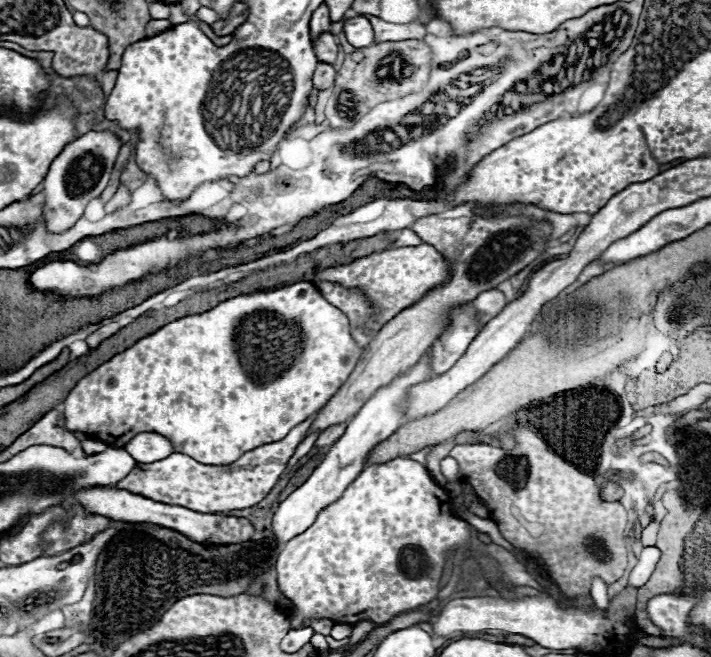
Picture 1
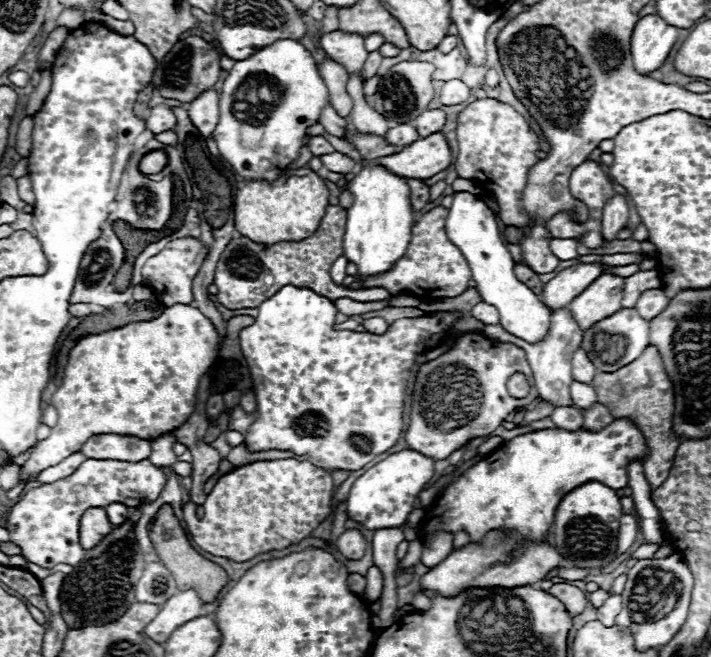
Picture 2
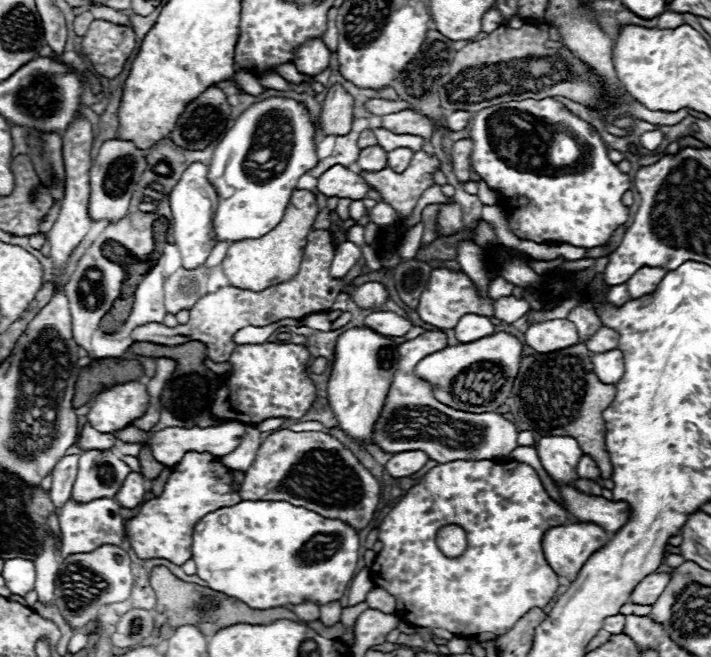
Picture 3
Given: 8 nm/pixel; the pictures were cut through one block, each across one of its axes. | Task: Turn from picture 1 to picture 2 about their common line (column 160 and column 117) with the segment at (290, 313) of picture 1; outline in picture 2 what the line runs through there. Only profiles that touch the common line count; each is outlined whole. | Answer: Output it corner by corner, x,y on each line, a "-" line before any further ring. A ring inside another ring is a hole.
174,304
164,308
158,318
146,322
130,322
122,328
112,328
102,334
88,334
76,342
68,352
62,386
52,394
52,406
58,410
58,422
50,436
40,440
30,458
20,466
18,484
8,490
8,498
18,498
30,476
38,476
44,468
62,462
66,456
78,452
82,444
96,434
136,436
140,440
156,440
166,432
180,428
196,406
196,390
200,378
218,358
218,332
214,324
194,306

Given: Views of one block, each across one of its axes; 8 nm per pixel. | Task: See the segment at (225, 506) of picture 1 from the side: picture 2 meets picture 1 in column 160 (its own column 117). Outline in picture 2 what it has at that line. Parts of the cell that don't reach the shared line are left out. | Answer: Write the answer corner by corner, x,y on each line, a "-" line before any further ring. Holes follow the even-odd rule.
86,458
74,474
56,480
52,484
42,484
20,496
8,514
10,542
22,548
22,556
42,568
54,568
56,564
78,564
84,556
80,544
78,528
80,516
86,508
104,508
112,502
126,504
130,508
154,502
166,484
164,468
154,466
150,458
138,462
124,460
94,460

